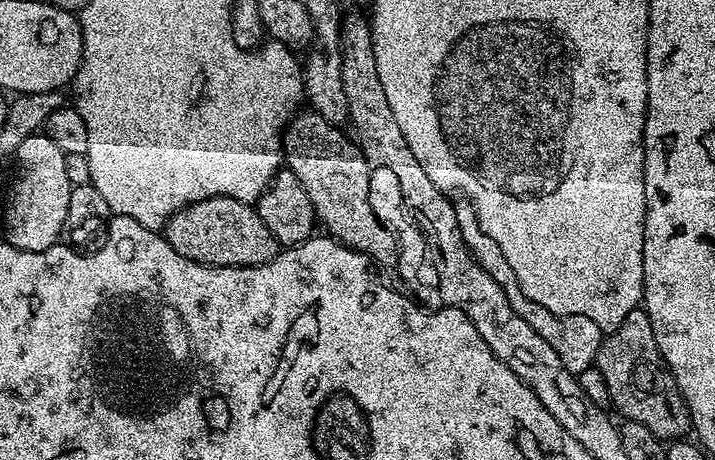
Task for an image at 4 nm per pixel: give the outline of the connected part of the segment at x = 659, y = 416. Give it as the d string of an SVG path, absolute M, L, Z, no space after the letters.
M643 307L630 310L630 314L622 318L622 326L618 326L601 339L594 367L602 374L602 378L606 378L606 390L611 407L616 407L624 420L633 420L646 426L650 434L665 442L679 440L689 435L693 427L692 415L688 412L684 395L678 390L676 379L673 378L671 370L666 366L658 350L658 342L654 342L654 326Z

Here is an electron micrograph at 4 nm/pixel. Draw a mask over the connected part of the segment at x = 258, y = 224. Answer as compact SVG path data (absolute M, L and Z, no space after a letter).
M211 196L179 208L164 225L162 235L170 242L170 246L174 246L174 250L178 250L178 254L182 254L182 258L207 264L209 268L257 268L259 264L269 264L282 251L281 244L274 234L270 234L270 230L266 230L266 222L262 222L255 207L229 196Z

